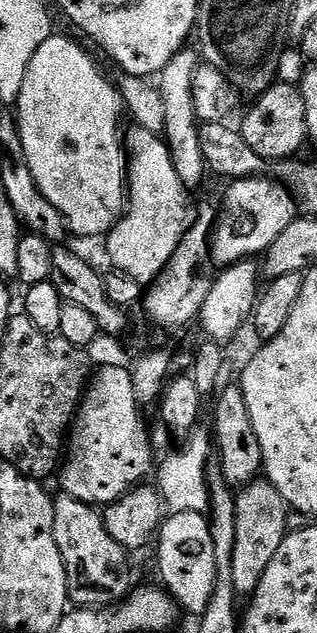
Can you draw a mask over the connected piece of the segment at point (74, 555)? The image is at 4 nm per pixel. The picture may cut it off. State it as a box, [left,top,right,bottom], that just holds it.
[53,492,134,609]

